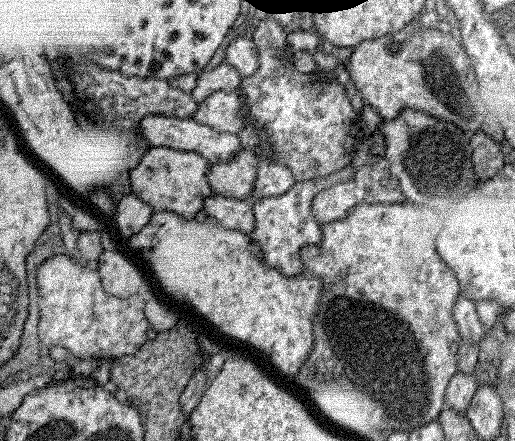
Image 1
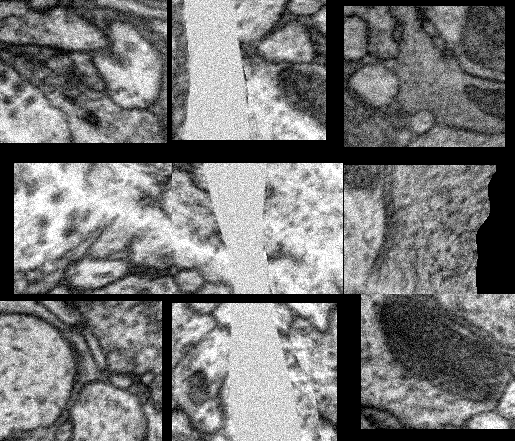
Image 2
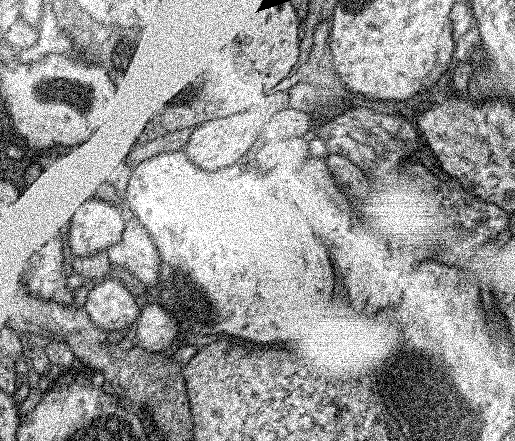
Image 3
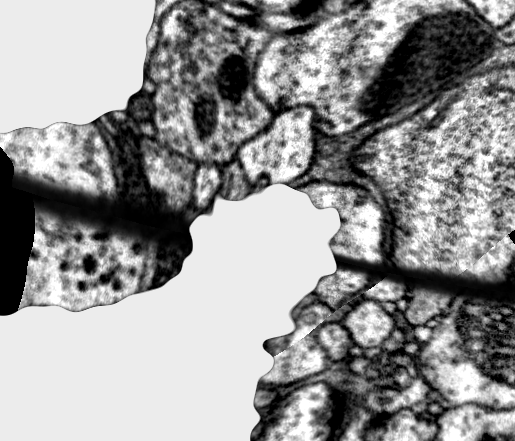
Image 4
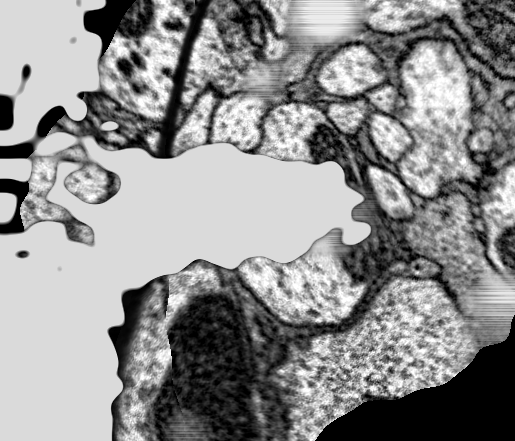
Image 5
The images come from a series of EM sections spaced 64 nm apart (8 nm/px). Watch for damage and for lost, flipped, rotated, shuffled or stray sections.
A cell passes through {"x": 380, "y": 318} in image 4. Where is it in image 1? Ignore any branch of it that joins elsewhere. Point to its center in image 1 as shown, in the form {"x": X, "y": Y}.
{"x": 120, "y": 275}

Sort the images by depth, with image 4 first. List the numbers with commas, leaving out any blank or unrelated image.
4, 3, 2, 5, 1

